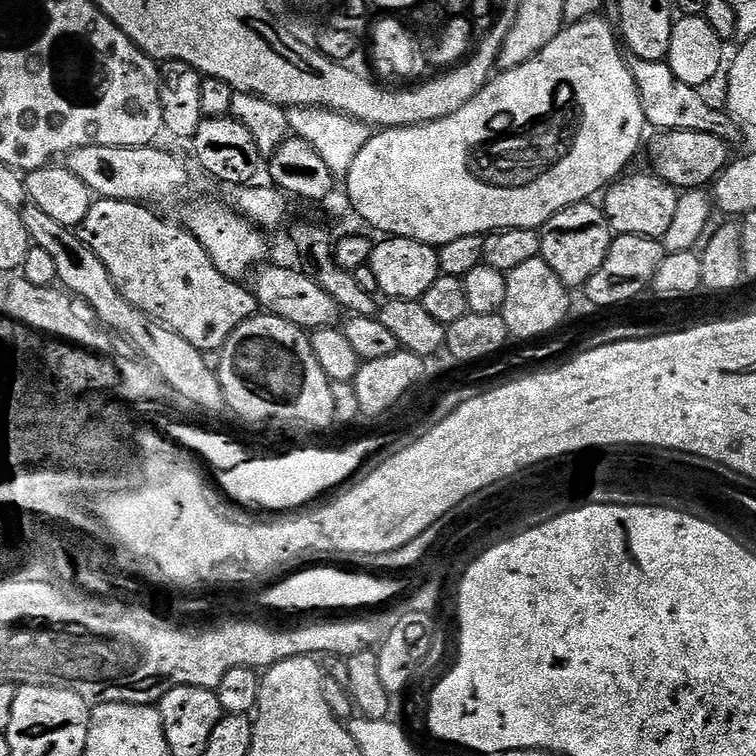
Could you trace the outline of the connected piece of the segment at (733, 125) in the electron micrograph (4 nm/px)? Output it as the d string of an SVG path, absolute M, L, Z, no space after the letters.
M633 57L629 61L631 76L638 86L643 106L645 123L657 131L694 130L698 133L712 133L729 145L736 146L740 140L741 127L725 109L716 110L703 98L703 93L694 87L679 82L670 70L667 61L651 61Z

